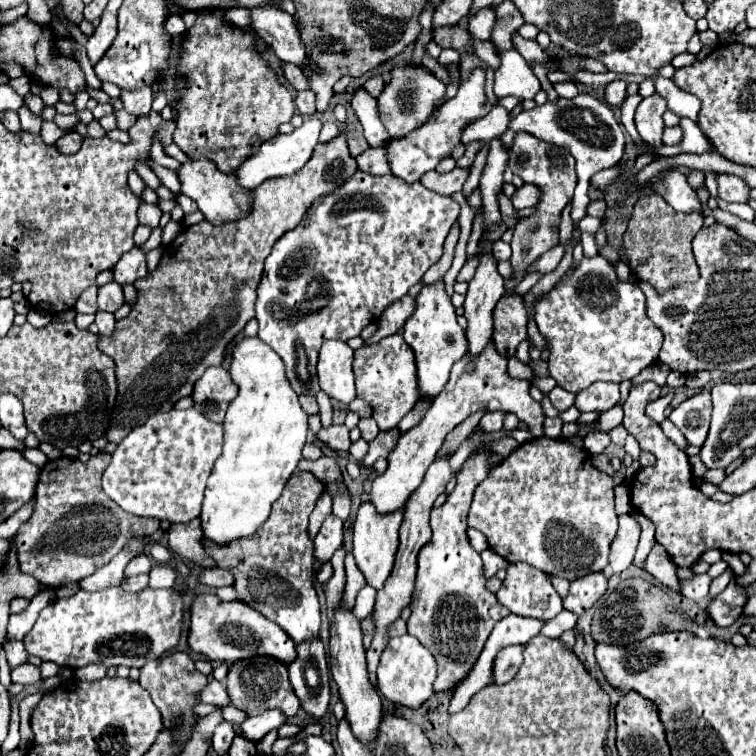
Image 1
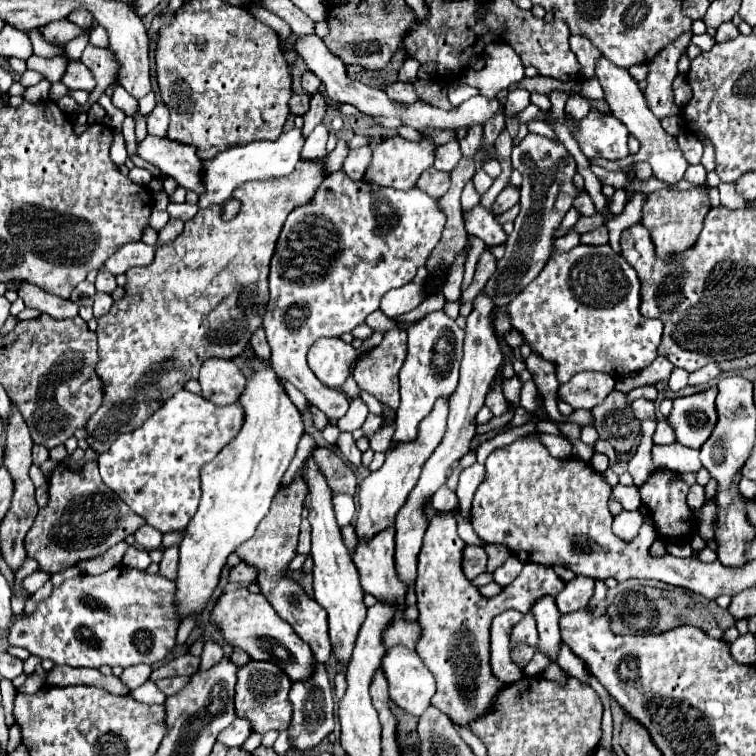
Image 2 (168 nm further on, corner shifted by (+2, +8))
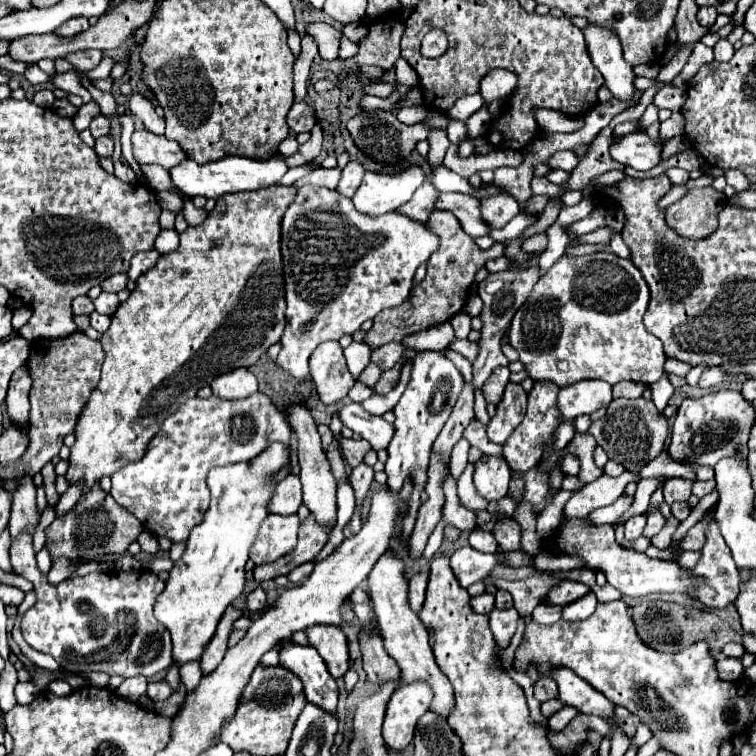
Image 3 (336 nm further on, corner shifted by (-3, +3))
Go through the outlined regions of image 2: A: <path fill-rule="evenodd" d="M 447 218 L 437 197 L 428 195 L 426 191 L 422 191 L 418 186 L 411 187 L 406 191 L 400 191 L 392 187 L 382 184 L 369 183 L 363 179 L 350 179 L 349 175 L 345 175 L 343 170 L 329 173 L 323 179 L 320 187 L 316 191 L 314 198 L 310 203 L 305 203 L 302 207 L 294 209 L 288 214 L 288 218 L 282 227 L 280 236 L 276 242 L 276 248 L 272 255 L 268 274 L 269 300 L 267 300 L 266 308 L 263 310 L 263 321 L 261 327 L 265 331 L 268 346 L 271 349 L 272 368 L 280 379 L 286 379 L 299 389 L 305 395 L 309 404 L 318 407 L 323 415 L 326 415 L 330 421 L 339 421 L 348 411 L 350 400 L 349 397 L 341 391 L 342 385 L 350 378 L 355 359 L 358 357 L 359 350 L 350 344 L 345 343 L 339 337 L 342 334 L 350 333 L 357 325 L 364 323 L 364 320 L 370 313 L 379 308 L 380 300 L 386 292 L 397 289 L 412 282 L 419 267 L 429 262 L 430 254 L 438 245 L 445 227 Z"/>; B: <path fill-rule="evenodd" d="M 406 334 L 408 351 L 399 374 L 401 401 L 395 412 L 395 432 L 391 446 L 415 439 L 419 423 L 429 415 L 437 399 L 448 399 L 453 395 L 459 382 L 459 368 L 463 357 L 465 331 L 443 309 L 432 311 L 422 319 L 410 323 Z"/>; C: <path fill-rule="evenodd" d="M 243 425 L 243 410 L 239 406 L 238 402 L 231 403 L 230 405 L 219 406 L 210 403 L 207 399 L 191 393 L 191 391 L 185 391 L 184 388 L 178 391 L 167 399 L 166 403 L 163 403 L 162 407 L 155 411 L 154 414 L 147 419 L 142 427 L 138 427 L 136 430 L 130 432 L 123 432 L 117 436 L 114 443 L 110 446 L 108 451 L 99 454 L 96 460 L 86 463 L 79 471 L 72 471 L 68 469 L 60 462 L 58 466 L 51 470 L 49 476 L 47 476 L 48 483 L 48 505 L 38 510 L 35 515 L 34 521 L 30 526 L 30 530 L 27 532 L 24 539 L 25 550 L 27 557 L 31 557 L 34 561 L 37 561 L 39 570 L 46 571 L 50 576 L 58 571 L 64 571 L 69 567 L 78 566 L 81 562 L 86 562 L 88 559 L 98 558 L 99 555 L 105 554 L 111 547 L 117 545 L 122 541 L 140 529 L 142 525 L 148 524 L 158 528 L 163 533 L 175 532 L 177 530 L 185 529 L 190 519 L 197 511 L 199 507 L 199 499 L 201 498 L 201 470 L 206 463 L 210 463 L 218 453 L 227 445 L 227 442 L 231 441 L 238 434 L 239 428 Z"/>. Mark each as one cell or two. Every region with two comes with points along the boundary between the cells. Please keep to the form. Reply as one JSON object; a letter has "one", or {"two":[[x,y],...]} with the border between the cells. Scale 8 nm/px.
{"A":{"two":[[338,338],[320,337],[307,351],[306,360],[312,373],[324,384],[340,390]]},"B":"one","C":{"two":[[96,459],[101,480],[146,523]]}}

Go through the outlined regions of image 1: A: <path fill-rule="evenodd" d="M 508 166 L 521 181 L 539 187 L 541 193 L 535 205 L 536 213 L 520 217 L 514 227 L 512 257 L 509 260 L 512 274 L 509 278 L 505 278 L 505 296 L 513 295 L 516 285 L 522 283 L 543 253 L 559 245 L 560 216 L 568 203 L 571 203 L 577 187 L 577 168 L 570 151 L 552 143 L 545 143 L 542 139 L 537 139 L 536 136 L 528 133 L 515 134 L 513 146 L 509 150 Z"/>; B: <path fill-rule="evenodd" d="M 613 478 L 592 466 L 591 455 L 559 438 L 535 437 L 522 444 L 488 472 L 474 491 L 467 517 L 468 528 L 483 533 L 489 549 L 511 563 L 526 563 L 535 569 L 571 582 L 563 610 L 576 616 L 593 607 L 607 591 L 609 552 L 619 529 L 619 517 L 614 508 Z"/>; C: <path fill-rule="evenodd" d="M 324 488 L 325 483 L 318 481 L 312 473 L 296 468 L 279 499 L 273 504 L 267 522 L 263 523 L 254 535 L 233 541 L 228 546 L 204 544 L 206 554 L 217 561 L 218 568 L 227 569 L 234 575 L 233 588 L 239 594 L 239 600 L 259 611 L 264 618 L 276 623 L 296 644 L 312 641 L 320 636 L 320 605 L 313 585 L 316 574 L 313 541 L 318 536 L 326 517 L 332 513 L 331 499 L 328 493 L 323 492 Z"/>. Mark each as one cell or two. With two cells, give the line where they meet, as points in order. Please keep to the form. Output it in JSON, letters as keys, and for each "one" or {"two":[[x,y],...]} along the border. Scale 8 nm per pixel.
{"A":"one","B":{"two":[[607,573],[604,571],[592,572],[570,581]]},"C":{"two":[[323,492],[315,502],[308,518],[307,533],[312,542]]}}

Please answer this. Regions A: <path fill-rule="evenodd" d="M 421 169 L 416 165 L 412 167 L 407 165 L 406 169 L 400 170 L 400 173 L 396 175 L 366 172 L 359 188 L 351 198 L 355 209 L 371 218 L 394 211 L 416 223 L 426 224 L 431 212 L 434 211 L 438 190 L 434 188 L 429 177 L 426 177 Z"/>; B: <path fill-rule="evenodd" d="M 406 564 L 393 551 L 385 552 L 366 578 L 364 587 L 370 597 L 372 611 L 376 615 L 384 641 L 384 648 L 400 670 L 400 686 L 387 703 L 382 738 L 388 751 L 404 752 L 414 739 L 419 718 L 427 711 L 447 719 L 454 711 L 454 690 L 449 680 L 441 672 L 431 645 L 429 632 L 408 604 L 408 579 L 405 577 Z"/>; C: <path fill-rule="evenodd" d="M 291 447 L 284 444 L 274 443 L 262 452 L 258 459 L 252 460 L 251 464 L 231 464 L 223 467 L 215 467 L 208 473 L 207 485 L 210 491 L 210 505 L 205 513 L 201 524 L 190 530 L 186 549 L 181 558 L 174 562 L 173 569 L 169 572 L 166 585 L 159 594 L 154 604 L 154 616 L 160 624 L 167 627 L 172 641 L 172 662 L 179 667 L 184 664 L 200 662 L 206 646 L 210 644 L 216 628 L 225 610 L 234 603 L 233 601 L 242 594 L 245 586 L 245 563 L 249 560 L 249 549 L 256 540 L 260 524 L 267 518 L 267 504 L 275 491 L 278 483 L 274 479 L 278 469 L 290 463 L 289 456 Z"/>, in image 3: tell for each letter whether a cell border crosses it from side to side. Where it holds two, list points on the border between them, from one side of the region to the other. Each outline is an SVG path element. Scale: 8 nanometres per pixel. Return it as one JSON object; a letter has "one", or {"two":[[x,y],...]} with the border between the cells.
{"A":{"two":[[428,177],[414,190],[412,196],[406,202],[393,210]]},"B":{"two":[[400,683],[423,681],[431,689],[428,710]]},"C":"one"}

